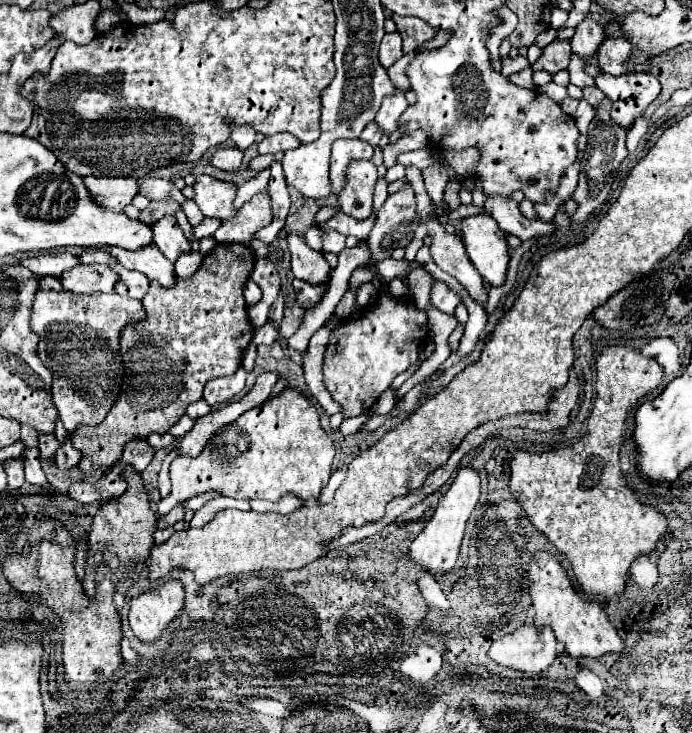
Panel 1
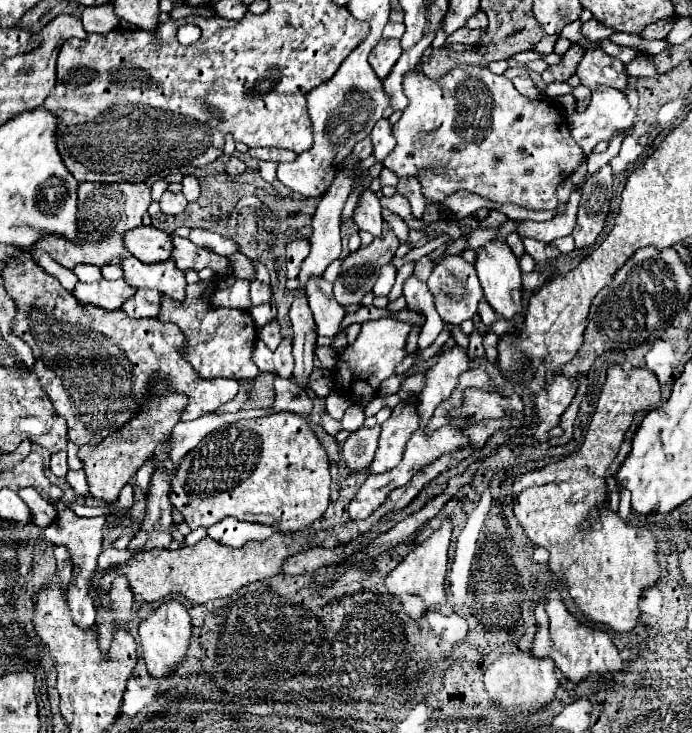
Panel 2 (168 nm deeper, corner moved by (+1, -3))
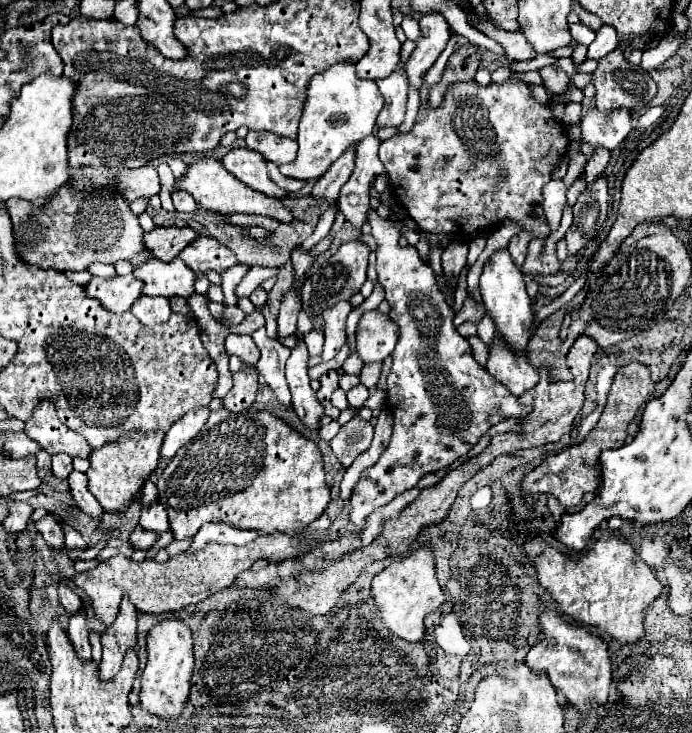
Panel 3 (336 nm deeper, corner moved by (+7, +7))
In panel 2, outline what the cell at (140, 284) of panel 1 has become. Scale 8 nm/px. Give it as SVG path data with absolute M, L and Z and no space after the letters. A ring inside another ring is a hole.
M138 288L136 294L122 306L122 310L132 318L156 318L158 308L160 308L160 294L148 288Z

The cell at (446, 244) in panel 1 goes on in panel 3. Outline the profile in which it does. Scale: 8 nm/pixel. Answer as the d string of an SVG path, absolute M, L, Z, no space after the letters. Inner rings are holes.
M484 316L484 320L480 320L480 324L478 324L478 338L490 348L492 346L492 340L494 340L494 322L488 318L488 316Z

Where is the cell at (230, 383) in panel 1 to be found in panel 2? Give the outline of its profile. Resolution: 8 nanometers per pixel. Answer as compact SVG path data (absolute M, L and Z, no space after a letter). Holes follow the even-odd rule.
M24 250L20 260L6 262L6 270L2 274L4 288L14 298L18 306L14 334L18 334L34 352L36 360L36 374L40 378L42 388L50 396L54 410L58 416L66 418L68 422L68 438L78 444L98 444L108 434L120 430L122 424L136 414L138 406L146 398L148 378L152 376L168 376L172 380L172 386L176 392L188 394L190 402L182 414L182 420L194 420L208 412L218 410L222 404L230 402L238 392L238 382L227 378L214 378L200 380L198 374L190 368L188 362L182 358L182 346L184 346L184 334L176 324L162 324L156 318L132 318L124 310L104 310L100 306L92 304L80 304L76 298L60 286L60 282L46 274L40 266L36 266Z

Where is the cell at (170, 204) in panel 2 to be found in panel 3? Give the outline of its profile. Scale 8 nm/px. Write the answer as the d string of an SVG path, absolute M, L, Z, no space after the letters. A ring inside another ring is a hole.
M176 192L176 194L172 194L172 200L174 200L174 206L178 212L194 214L198 210L198 204L194 204L194 198L188 192Z

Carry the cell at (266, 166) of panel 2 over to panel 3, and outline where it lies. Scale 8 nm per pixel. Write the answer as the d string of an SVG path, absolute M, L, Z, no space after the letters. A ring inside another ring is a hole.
M268 162L268 172L270 172L270 178L272 178L280 188L286 188L288 192L298 192L300 188L306 186L305 181L282 176L282 174L278 172L278 166L276 166L274 162Z

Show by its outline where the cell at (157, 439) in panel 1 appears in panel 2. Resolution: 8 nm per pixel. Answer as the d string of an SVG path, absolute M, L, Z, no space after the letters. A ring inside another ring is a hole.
M152 456L144 463L144 465L142 465L134 477L134 483L140 485L143 492L145 493L146 498L148 496L148 484L150 482L151 474L154 469L154 463L155 457Z

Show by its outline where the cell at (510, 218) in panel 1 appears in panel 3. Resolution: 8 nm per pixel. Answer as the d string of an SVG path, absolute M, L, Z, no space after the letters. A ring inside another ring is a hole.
M532 240L528 246L528 256L522 266L524 274L530 276L550 276L560 272L560 262L556 258L554 240Z

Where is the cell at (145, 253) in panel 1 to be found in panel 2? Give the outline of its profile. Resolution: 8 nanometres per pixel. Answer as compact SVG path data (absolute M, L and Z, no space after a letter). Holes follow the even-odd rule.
M134 256L122 258L124 280L134 288L152 288L172 300L184 300L184 272L172 260L144 264Z

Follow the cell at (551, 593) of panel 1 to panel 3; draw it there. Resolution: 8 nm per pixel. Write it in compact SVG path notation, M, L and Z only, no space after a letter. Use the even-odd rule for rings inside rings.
M544 612L540 616L544 638L530 648L526 656L526 666L532 672L546 672L552 686L564 694L566 702L576 710L588 714L592 708L606 704L612 684L612 664L608 646L602 638L566 624L556 612Z

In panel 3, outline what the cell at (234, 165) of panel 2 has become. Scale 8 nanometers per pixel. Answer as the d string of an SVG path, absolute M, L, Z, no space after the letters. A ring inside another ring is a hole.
M232 148L224 158L222 164L228 172L238 176L246 186L260 190L274 198L286 198L288 192L278 188L268 176L266 176L266 158L260 152L248 150L248 148Z

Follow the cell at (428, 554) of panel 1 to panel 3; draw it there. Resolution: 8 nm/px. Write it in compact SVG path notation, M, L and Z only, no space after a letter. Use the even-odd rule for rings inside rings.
M424 546L422 550L412 552L408 558L402 558L400 562L390 564L384 572L376 574L372 580L372 598L376 604L376 616L378 622L390 632L392 638L406 640L406 642L424 642L426 626L424 620L430 612L438 610L444 604L442 588L436 580L434 572L434 556Z

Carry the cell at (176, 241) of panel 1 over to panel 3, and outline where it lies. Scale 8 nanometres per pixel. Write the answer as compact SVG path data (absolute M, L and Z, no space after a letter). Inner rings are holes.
M200 236L198 240L194 240L194 244L190 244L190 248L186 248L186 252L182 252L180 258L186 262L188 268L200 274L206 274L208 270L214 270L220 274L230 266L238 264L232 250L222 246L218 240L206 238L206 236Z

